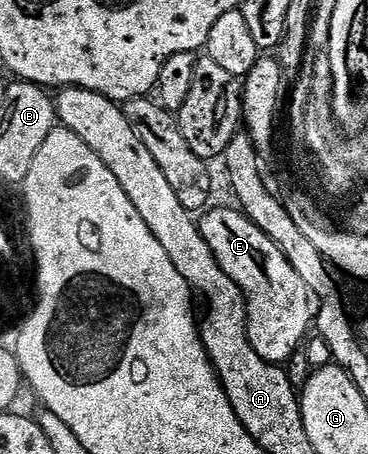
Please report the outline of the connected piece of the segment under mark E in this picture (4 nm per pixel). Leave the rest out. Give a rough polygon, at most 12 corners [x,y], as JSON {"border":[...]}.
{"border":[[234,207],[202,236],[244,293],[252,349],[285,364],[315,322],[310,289]]}

